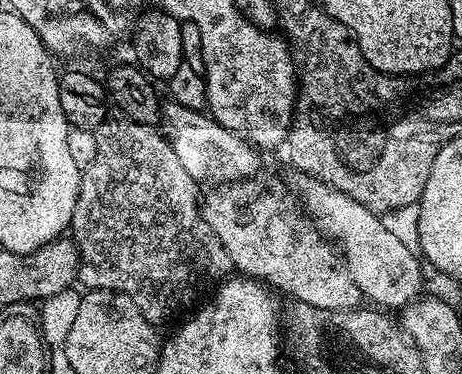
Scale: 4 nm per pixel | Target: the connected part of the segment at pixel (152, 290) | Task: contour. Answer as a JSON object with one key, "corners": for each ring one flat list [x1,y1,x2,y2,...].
{"corners":[[120,114,113,115,106,118,97,127,97,131,94,132,97,149,95,160,81,174,79,198,75,202,73,223,71,225,71,239,77,245,77,252,80,256,77,280,81,284,82,282,85,283,86,285,84,287,89,290,122,292,137,304,145,318,152,320,154,325,161,326,164,320,169,320,172,316,179,315,184,308,190,307,189,309,192,309,202,299,202,297,200,298,201,291,204,288,210,287,209,289,212,289,214,286,220,285,234,271,234,267,231,258,227,254,227,250,222,246,214,232,209,229,205,219,201,217,199,192,197,196,197,188,199,189,198,181,193,180,191,174,187,174,187,169,179,162,179,157,175,154,175,150,170,146,168,140,165,139,160,131,157,131,148,124,137,124,133,120,128,120,126,116]]}

